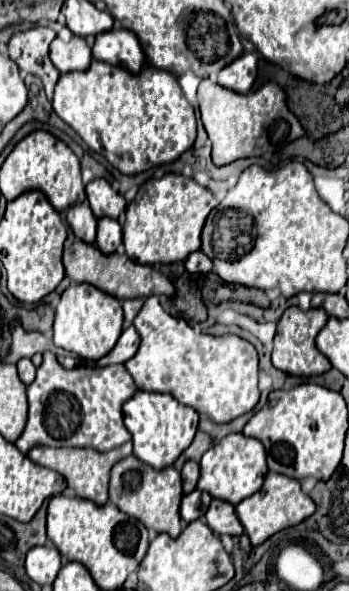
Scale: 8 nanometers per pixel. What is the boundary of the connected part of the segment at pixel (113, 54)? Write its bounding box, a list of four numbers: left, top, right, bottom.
[92,28,146,72]

